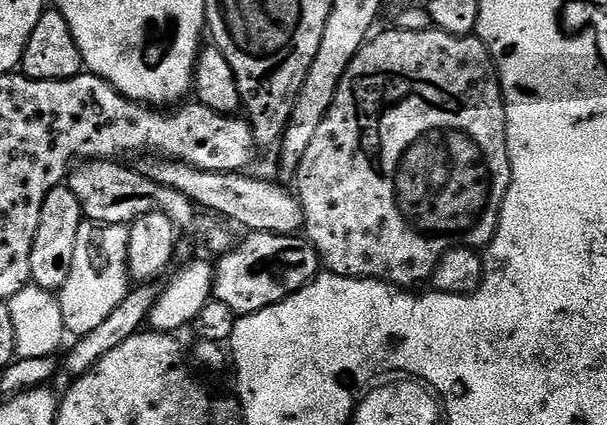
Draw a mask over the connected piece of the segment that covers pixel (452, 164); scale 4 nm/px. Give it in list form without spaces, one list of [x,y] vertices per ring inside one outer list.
[[[390,28],[386,34],[378,33],[370,37],[361,51],[354,56],[339,88],[335,100],[325,114],[323,124],[319,124],[303,160],[297,166],[295,193],[301,201],[305,225],[303,234],[317,250],[320,265],[328,273],[350,278],[376,278],[398,288],[413,288],[416,282],[428,283],[433,277],[433,269],[444,254],[454,246],[484,248],[495,236],[501,205],[511,184],[511,160],[507,152],[507,132],[505,131],[505,101],[501,95],[501,81],[497,79],[497,67],[489,49],[476,36],[460,38],[436,28],[423,32],[403,32]]]

